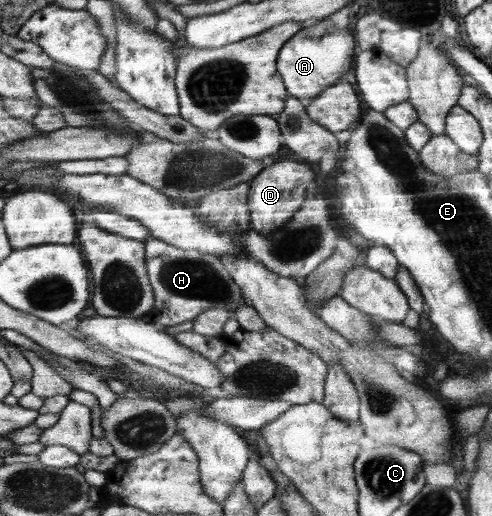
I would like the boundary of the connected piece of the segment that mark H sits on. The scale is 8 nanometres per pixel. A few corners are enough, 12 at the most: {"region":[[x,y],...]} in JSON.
{"region":[[145,244],[155,315],[165,327],[248,303],[215,255]]}

